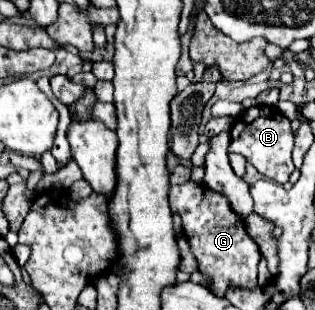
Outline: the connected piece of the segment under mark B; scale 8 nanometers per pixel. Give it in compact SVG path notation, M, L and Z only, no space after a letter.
M273 109L273 113L269 117L257 117L251 123L247 123L243 119L235 121L235 125L231 129L231 145L229 145L227 153L243 155L263 177L267 177L279 185L285 185L295 169L295 165L291 161L291 149L293 149L293 131L291 131L289 119L285 115L281 115L277 109Z

